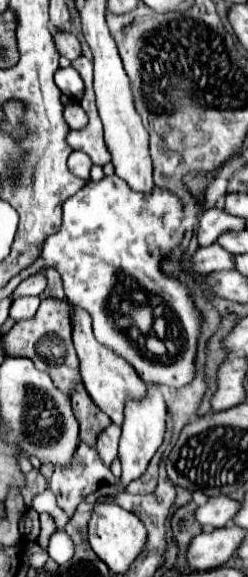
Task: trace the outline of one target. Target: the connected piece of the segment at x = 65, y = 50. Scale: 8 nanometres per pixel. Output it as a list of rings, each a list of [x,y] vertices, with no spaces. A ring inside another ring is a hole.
[[[53,34],[53,38],[55,38],[55,44],[57,44],[57,50],[69,62],[73,62],[81,56],[81,42],[77,40],[75,34]]]

